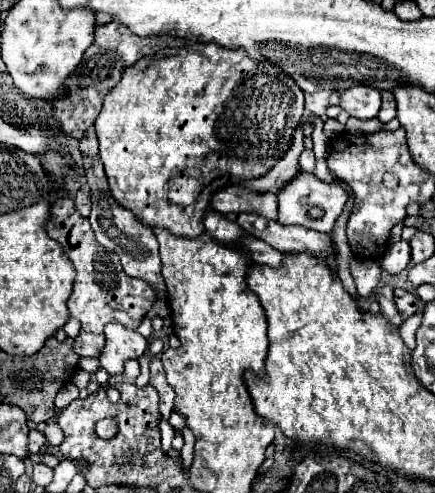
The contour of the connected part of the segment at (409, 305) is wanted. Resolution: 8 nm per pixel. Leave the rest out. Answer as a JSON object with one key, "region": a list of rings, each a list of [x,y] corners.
{"region":[[[395,288],[393,294],[395,294],[397,310],[399,310],[399,314],[403,316],[403,320],[409,318],[409,316],[413,316],[413,314],[417,312],[417,304],[415,304],[417,298],[415,298],[415,294],[411,294],[411,292],[407,292],[407,290],[401,290],[401,288]]]}

